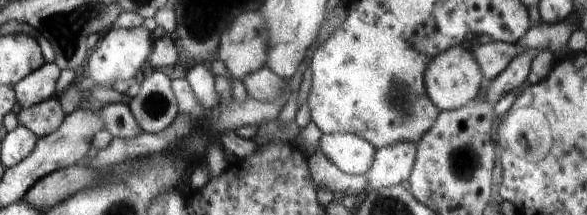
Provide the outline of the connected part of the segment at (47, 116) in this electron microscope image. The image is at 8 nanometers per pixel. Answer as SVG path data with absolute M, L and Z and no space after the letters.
M54 97L30 109L22 109L18 115L18 125L32 129L40 139L44 139L56 133L64 125L66 117L68 115L62 107L60 97Z

